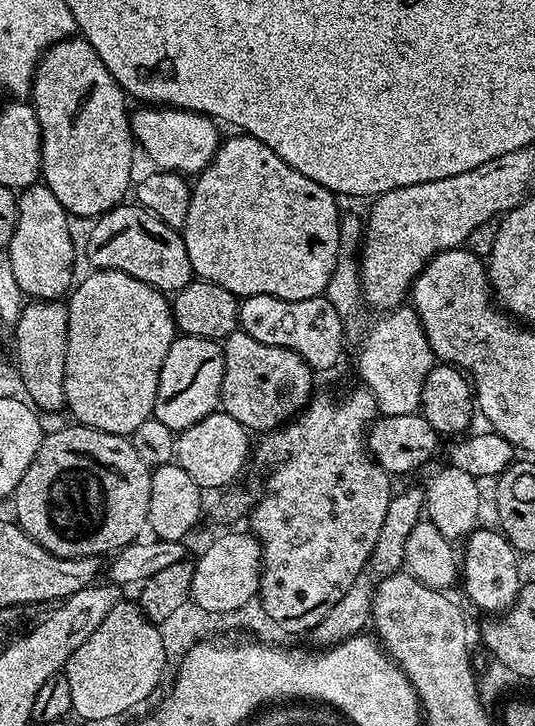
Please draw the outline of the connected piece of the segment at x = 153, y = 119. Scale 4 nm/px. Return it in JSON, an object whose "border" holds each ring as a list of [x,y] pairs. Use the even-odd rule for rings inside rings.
{"border":[[[140,106],[140,108],[131,113],[130,119],[132,121],[132,135],[134,137],[135,143],[137,145],[140,144],[144,147],[144,152],[149,156],[150,159],[153,160],[155,167],[157,169],[166,171],[166,172],[178,172],[183,174],[185,177],[192,178],[195,177],[202,169],[207,166],[207,164],[214,158],[214,154],[216,153],[216,149],[220,147],[220,142],[222,139],[222,133],[219,132],[217,121],[213,120],[210,116],[204,116],[200,112],[188,112],[185,108],[169,108],[167,106]]]}

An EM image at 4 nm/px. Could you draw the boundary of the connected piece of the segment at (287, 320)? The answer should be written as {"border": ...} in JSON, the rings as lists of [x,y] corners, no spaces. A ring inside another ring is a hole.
{"border":[[[270,294],[245,296],[239,301],[239,331],[258,338],[266,346],[293,348],[317,373],[328,372],[340,360],[344,348],[345,317],[334,310],[327,295],[301,300],[283,300]]]}

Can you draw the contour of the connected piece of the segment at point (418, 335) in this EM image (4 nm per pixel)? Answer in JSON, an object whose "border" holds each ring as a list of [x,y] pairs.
{"border":[[[401,306],[385,311],[381,316],[384,317],[361,342],[356,366],[364,379],[361,380],[363,387],[376,400],[376,410],[380,416],[413,414],[420,407],[422,382],[434,363],[432,347],[415,308]]]}

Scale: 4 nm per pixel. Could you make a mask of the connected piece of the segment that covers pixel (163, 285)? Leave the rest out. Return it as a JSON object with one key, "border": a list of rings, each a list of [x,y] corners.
{"border":[[[121,202],[109,212],[95,217],[91,224],[92,229],[88,232],[88,260],[93,269],[116,268],[165,294],[178,293],[192,283],[194,273],[190,266],[190,254],[186,254],[183,235],[139,204]]]}

